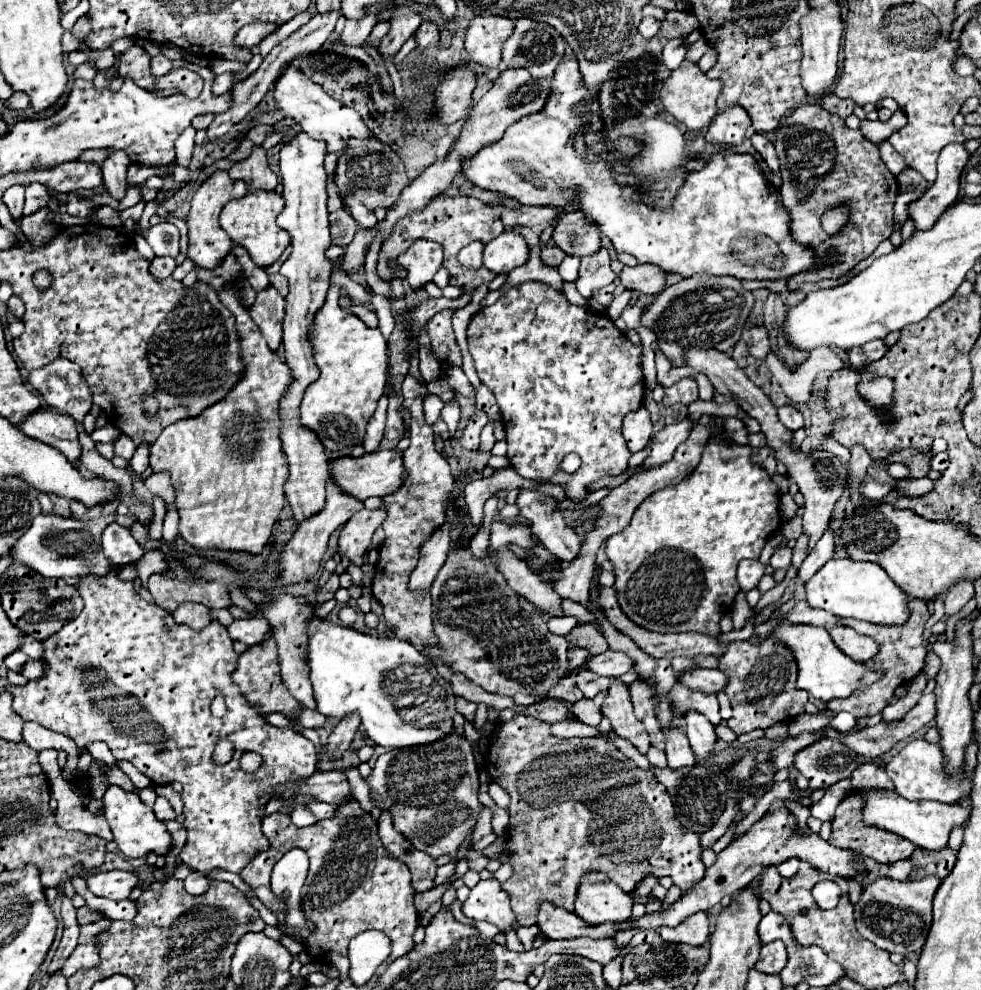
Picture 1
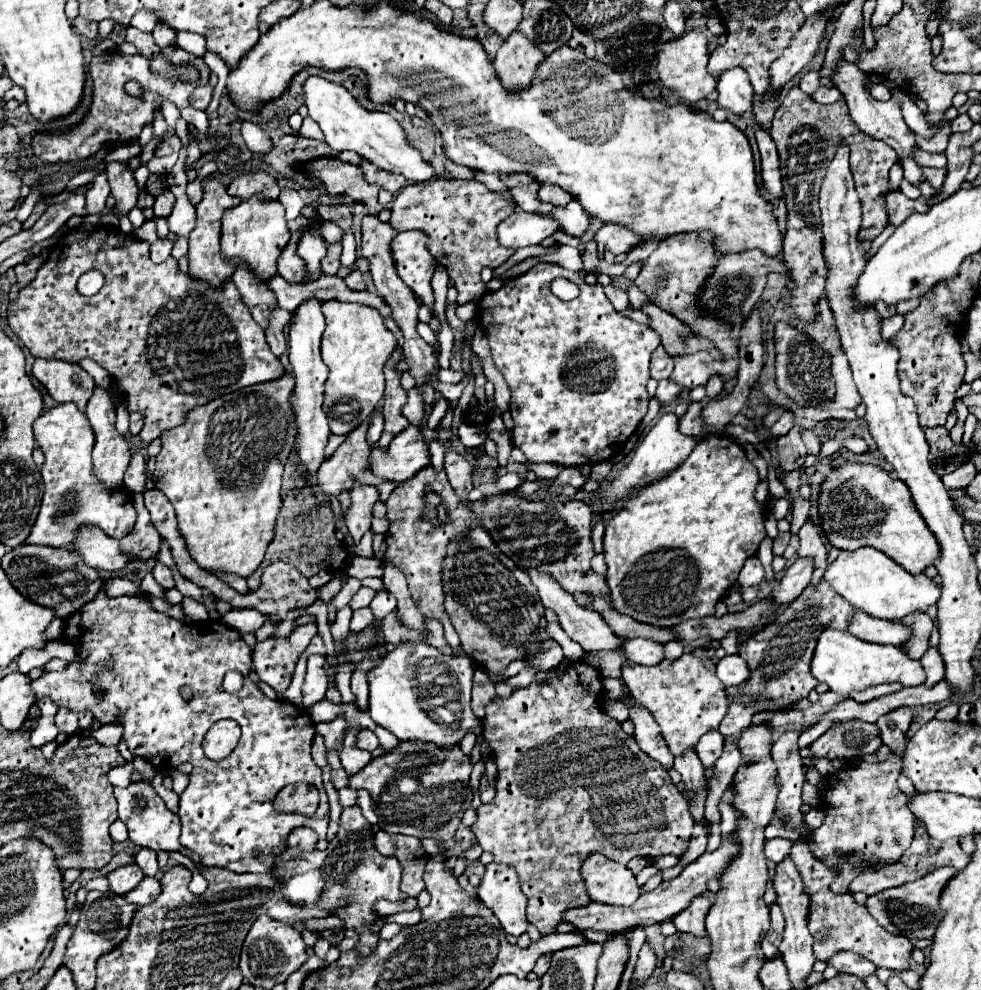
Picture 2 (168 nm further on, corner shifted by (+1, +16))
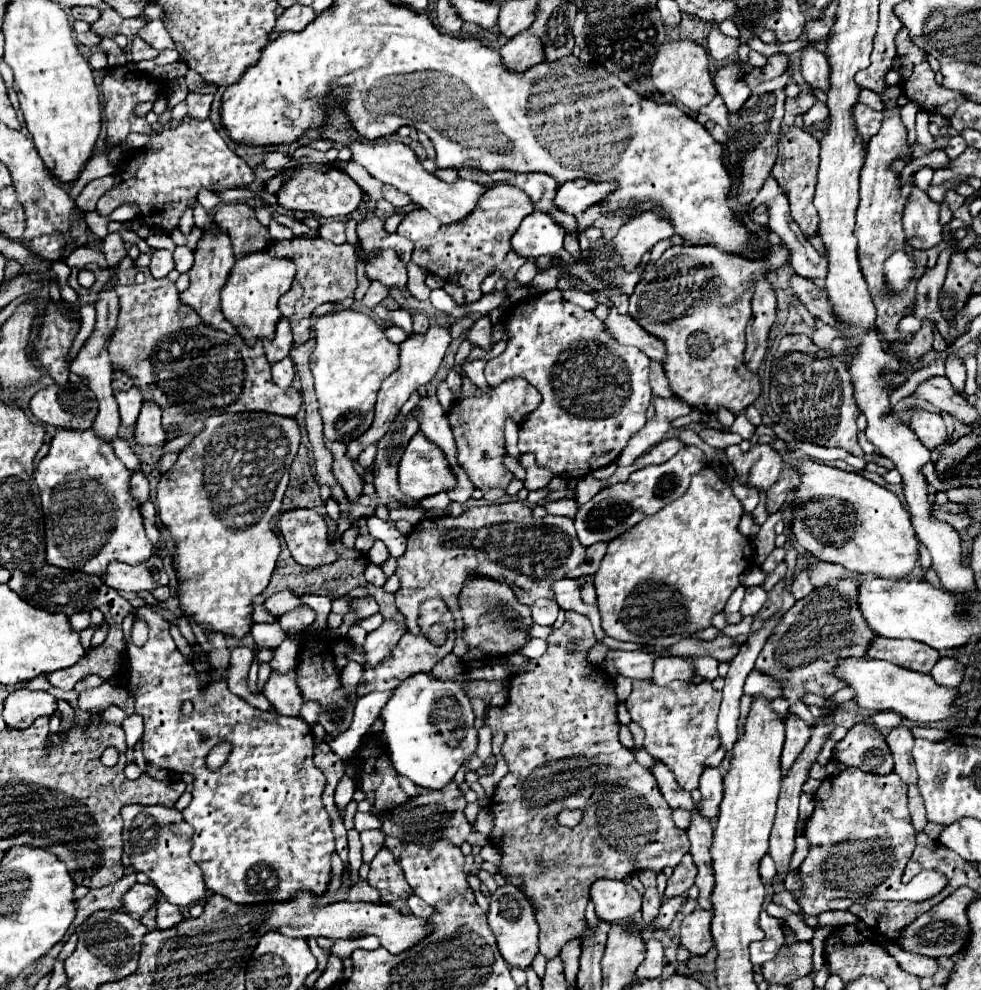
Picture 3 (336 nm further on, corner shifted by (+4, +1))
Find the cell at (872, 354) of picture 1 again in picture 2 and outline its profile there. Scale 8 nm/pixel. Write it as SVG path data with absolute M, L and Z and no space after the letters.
M895 314L891 318L881 318L881 322L879 322L881 336L885 336L887 340L893 338L901 330L901 326L903 326L903 316L899 316L899 314Z

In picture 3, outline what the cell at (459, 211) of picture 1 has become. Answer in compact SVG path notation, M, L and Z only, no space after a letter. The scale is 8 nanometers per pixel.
M494 185L484 199L480 199L480 207L464 223L454 223L448 227L440 227L440 221L434 215L428 215L424 209L414 209L406 215L406 219L398 227L398 235L404 235L414 241L414 253L412 261L426 269L428 273L434 273L442 277L444 281L460 283L466 291L466 303L474 303L480 299L480 283L486 279L488 273L500 271L502 277L506 277L510 299L516 303L524 301L530 295L530 287L522 287L514 281L516 271L526 263L526 257L514 255L510 247L510 239L520 227L524 215L530 215L534 211L534 205L530 197L512 185Z

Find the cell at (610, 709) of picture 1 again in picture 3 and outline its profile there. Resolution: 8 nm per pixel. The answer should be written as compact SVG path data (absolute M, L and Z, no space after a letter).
M656 763L654 769L652 769L656 781L658 781L658 787L666 799L666 803L672 807L672 809L686 809L686 811L692 811L696 807L692 795L684 789L678 787L672 771L668 771L662 763Z

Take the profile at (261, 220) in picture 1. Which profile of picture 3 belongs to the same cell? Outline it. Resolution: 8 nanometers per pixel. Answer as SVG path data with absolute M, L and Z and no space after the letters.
M268 251L252 253L246 259L236 259L228 285L222 291L222 311L224 317L236 327L244 343L248 343L248 347L254 347L256 341L262 339L274 339L276 323L282 317L278 309L278 299L292 287L294 277L294 263L290 259L270 257Z

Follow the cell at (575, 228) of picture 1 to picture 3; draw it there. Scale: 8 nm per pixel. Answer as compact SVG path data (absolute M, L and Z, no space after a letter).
M462 167L462 169L458 169L458 175L464 177L464 179L484 183L484 185L486 185L486 181L490 185L500 185L500 183L516 185L522 191L526 191L526 195L532 199L532 203L536 203L536 209L544 211L546 215L552 215L552 219L556 219L566 231L576 229L576 219L572 215L568 215L568 213L562 213L556 207L554 195L556 195L558 183L546 173L510 173L510 171L486 173L486 171L480 171L480 169Z

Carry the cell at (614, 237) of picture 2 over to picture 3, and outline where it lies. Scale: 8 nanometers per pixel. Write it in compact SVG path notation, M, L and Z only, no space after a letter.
M644 211L620 227L618 235L612 239L612 247L622 261L622 267L630 271L640 263L646 251L650 251L658 241L670 239L672 235L674 229L668 219L654 211Z

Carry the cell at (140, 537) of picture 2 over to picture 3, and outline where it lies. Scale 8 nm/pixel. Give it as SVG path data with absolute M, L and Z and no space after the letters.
M152 555L148 563L140 563L136 567L126 563L110 563L106 575L102 577L108 587L124 593L124 591L152 591L156 587L168 585L168 573L162 565L162 559Z

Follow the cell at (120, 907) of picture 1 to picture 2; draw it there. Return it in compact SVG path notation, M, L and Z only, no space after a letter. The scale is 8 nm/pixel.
M143 878L143 882L133 888L131 892L127 892L127 896L123 894L123 898L135 906L145 906L151 904L151 900L155 900L159 892L159 880L157 878Z

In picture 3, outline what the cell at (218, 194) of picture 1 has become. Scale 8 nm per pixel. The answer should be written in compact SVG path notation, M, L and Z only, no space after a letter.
M204 231L202 239L198 243L198 249L194 251L194 265L188 273L190 287L184 293L180 293L180 303L194 309L204 325L218 329L218 331L226 331L228 335L236 335L236 329L232 327L232 323L228 323L224 319L224 315L220 311L220 291L228 283L232 265L234 265L234 259L232 259L232 247L228 247L228 239L224 239L224 235L220 235L220 231L216 235Z

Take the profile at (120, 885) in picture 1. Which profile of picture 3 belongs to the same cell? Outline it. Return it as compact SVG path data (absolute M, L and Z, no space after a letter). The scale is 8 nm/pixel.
M136 883L132 891L124 895L124 909L128 909L128 913L142 917L150 907L158 903L158 899L160 899L160 891L156 891L156 887Z

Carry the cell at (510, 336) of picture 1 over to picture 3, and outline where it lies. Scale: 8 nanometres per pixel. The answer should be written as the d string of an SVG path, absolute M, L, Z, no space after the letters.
M558 289L514 305L504 327L510 331L510 341L506 351L500 357L490 359L484 369L488 385L496 387L508 377L522 377L544 397L540 407L528 415L524 425L520 425L520 451L534 453L538 467L550 469L562 479L580 479L614 463L632 433L646 425L646 409L652 397L648 385L650 359L636 347L616 343L602 329L602 321L592 311L584 311L582 307L564 301Z

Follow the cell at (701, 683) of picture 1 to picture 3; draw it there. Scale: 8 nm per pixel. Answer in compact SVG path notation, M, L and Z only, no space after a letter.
M754 669L748 675L746 683L744 683L744 691L750 697L762 695L762 697L768 697L768 699L778 699L778 697L782 697L782 689L780 687L782 687L782 683L778 679L770 677L770 675L766 675L766 673L758 671L758 669Z

